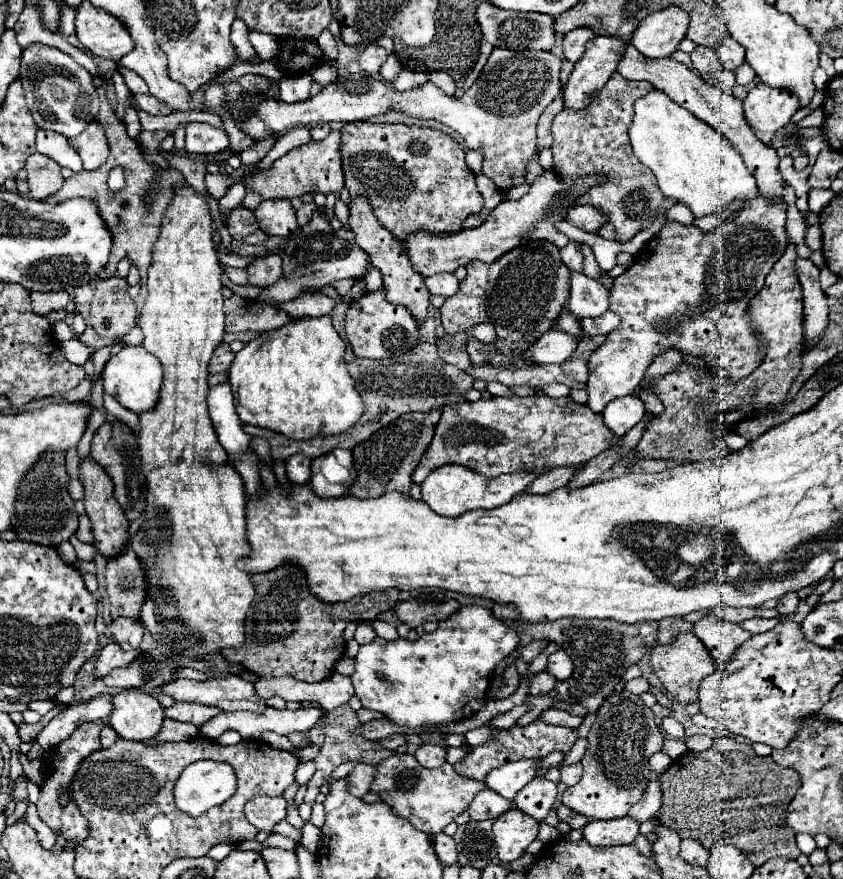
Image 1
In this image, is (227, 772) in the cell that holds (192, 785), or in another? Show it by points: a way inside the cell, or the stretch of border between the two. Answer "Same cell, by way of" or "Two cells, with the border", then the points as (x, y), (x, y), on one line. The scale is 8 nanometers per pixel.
Same cell, by way of (209, 785)

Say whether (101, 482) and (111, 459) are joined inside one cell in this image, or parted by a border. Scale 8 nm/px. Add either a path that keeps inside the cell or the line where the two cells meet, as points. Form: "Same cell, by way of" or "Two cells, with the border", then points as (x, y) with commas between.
Two cells, with the border (90, 454), (103, 469), (107, 470), (109, 477), (113, 480), (115, 499), (123, 508), (125, 517), (130, 522)

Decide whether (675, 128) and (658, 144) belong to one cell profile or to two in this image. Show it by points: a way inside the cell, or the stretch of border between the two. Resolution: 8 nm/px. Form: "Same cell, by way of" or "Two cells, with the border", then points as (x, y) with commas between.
Same cell, by way of (666, 137)

